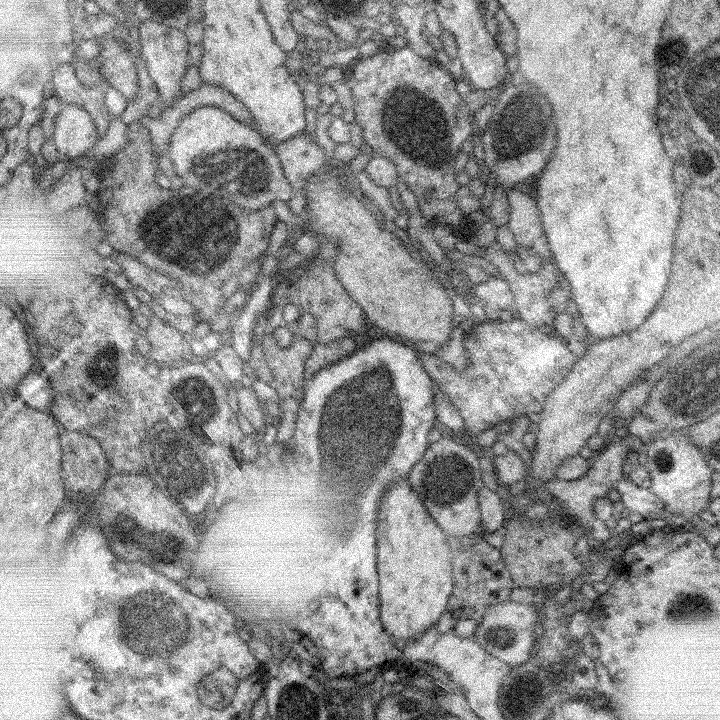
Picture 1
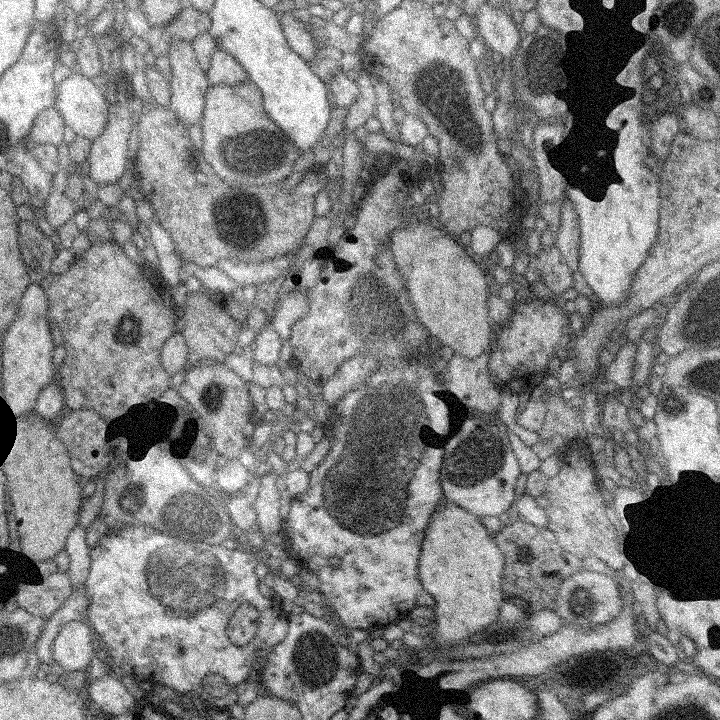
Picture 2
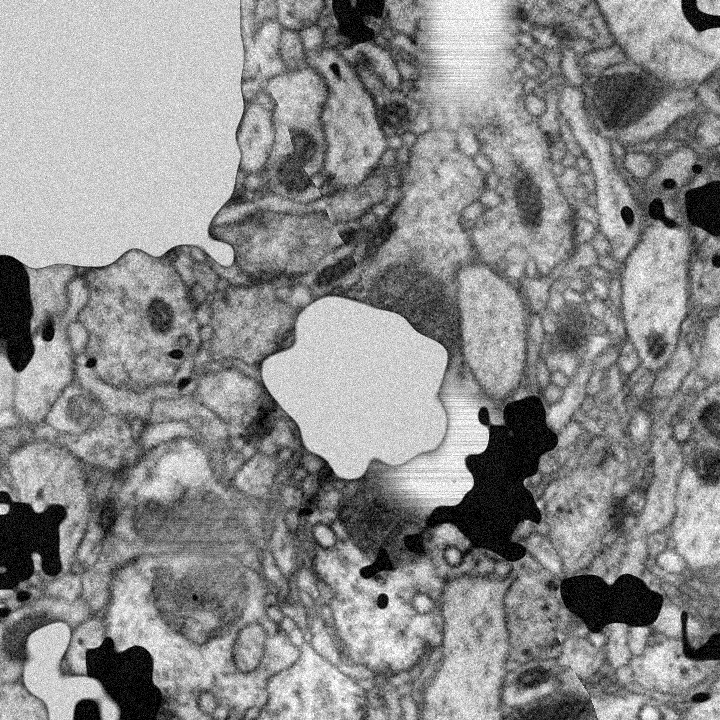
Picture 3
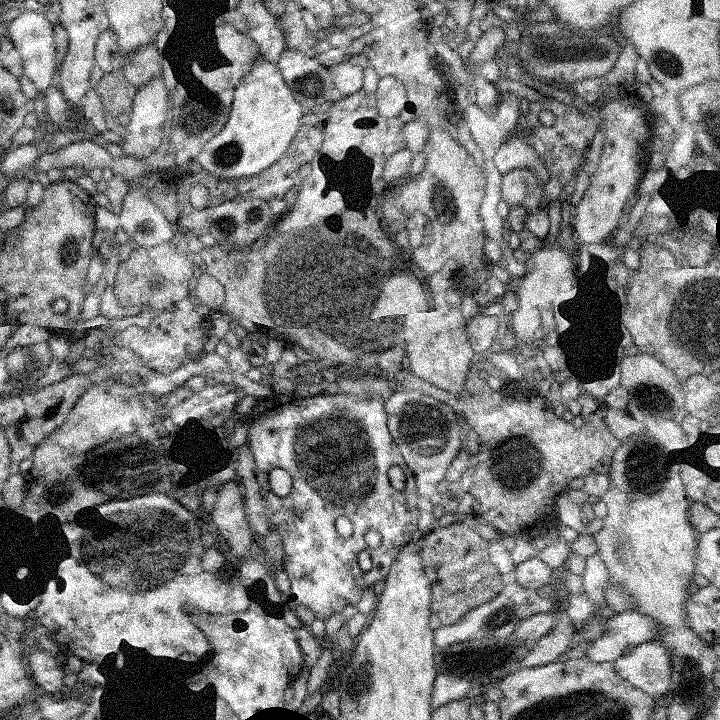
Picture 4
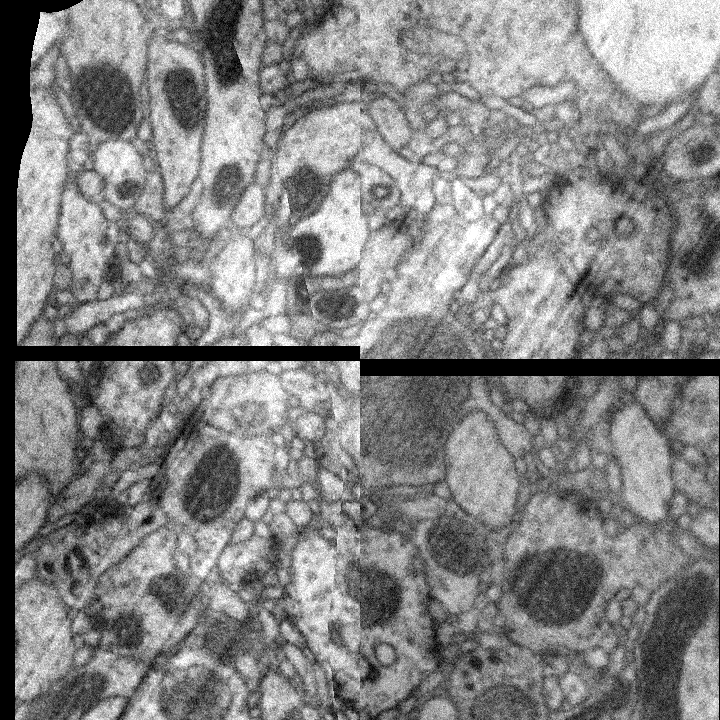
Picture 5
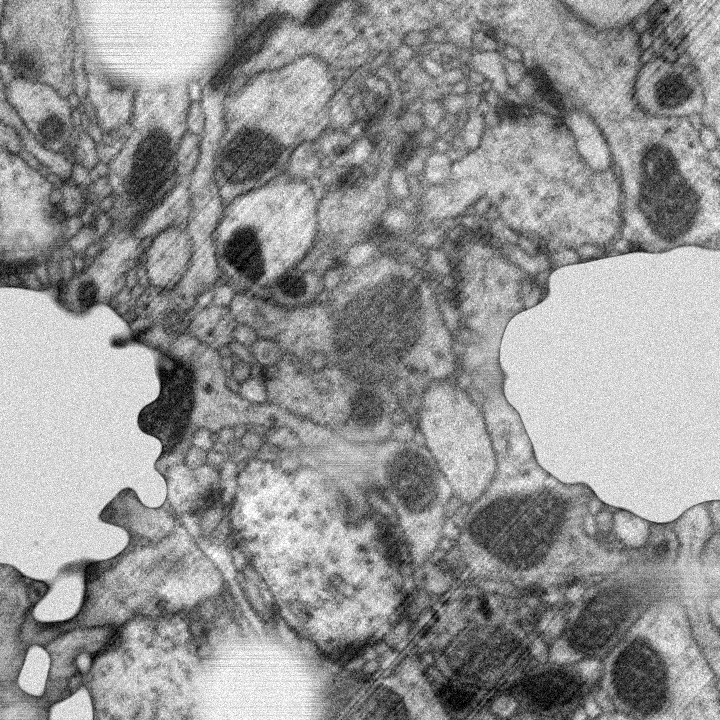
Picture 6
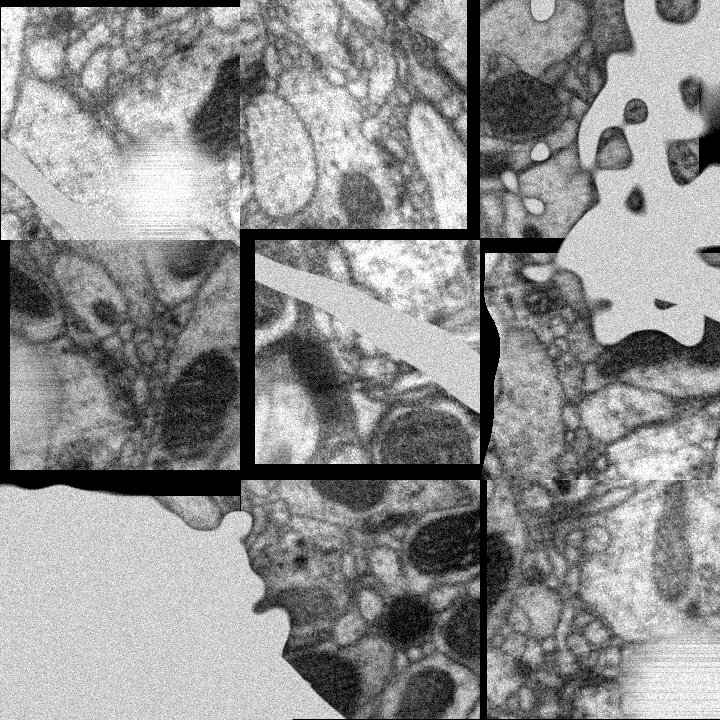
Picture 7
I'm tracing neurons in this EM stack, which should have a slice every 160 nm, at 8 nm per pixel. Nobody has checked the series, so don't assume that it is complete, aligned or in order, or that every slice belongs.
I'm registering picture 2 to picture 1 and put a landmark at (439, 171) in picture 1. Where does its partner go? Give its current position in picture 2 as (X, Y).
(465, 131)

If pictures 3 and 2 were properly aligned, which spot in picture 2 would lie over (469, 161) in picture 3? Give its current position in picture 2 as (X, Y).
(425, 140)

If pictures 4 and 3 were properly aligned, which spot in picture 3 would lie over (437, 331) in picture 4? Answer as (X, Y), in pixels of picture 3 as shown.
(497, 363)

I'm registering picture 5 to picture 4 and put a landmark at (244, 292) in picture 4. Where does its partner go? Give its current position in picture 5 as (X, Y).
(336, 389)

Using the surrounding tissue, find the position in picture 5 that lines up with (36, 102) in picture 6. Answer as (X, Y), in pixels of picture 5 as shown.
(105, 152)

